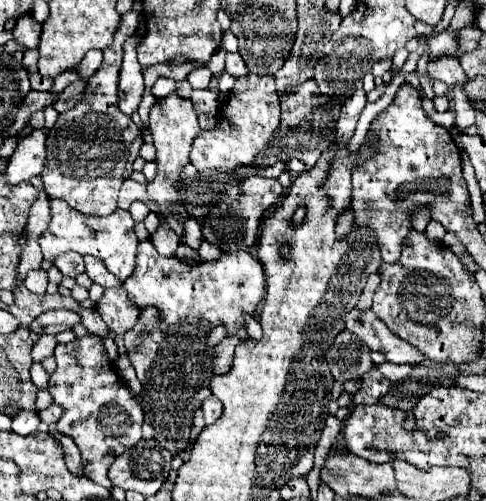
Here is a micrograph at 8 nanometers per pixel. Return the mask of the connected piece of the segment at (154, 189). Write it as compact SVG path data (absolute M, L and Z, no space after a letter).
M170 92L168 96L154 102L150 110L150 132L156 146L156 160L158 160L158 176L154 182L148 184L148 194L154 198L160 206L166 206L170 200L178 200L178 192L174 188L176 178L180 178L180 168L190 162L190 144L194 142L194 136L198 136L200 124L198 114L188 98L178 96L176 92Z

